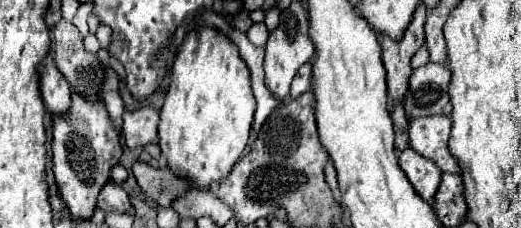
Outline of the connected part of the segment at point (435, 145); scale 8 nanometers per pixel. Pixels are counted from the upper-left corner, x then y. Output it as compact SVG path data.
M445 114L413 118L409 126L411 148L421 156L433 160L443 172L459 172L457 160L449 152L449 134L451 134L451 118Z

